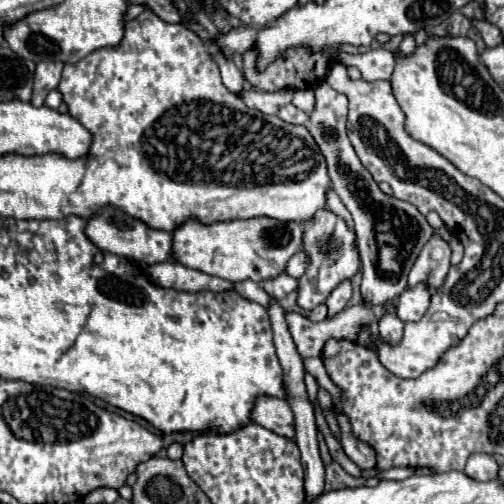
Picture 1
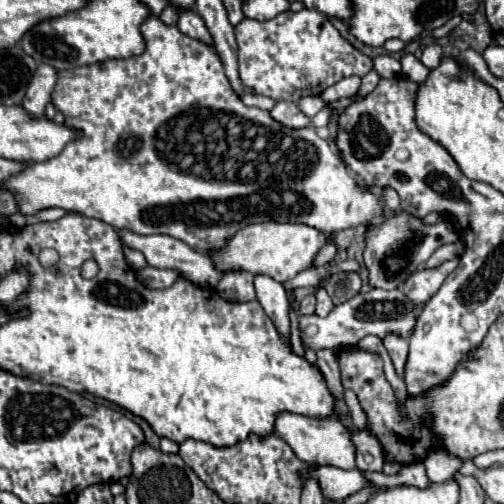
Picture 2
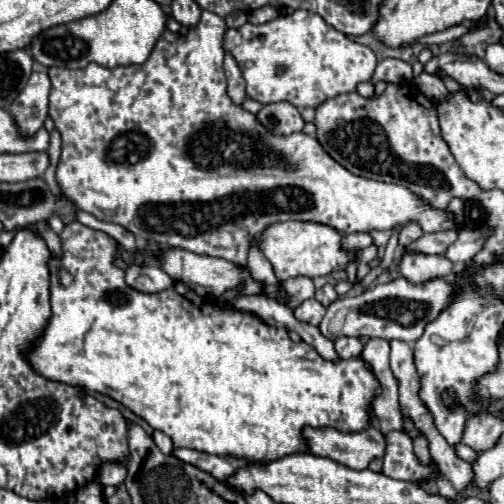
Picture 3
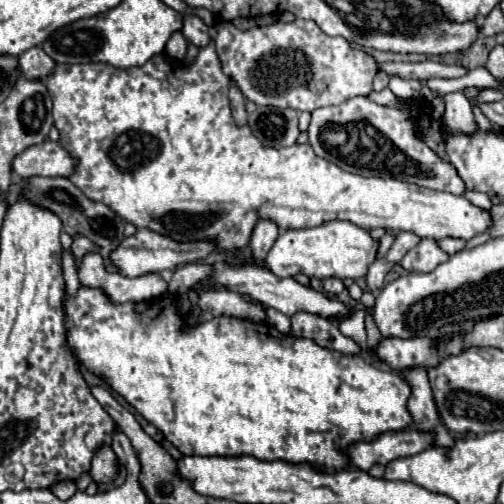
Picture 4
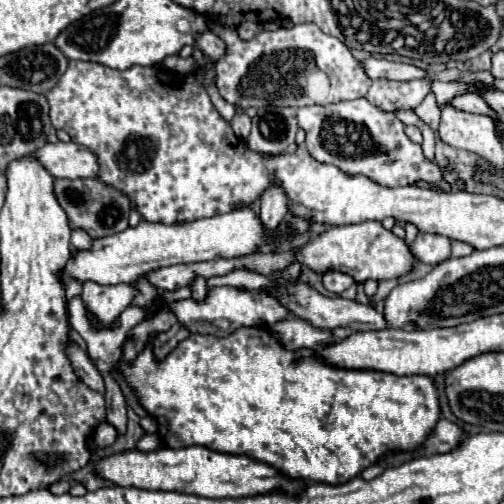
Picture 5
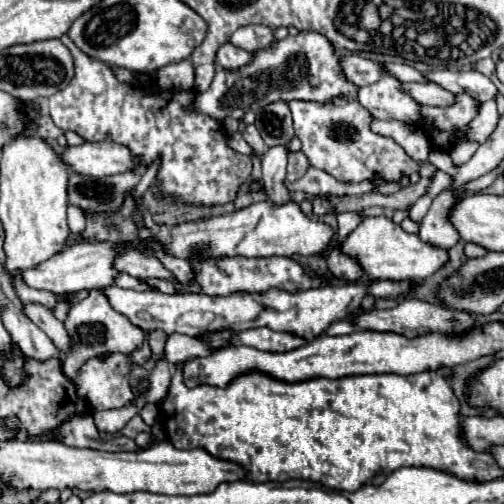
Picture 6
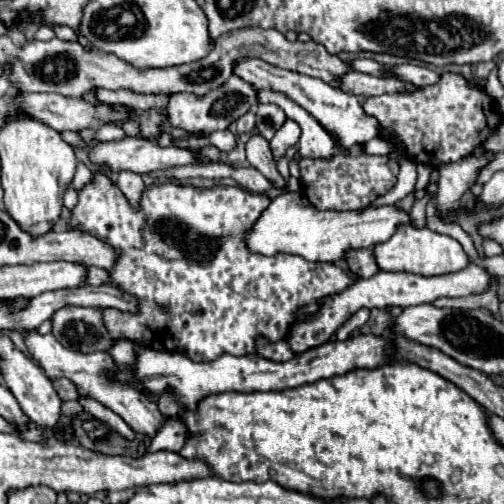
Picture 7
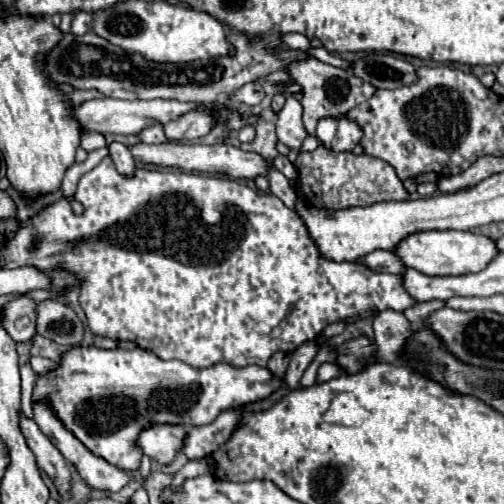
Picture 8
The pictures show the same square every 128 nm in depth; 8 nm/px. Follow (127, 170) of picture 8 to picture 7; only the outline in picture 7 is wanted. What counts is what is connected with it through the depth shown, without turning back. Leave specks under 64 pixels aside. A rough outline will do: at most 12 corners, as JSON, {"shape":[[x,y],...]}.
{"shape":[[118,172],[118,186],[136,206],[144,190],[142,176]]}

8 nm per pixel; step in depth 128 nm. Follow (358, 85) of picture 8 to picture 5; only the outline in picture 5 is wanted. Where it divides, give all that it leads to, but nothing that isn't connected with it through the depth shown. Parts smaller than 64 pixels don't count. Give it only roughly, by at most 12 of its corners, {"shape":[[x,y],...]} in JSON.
{"shape":[[474,92],[454,96],[448,106],[474,112],[494,114],[494,110]]}

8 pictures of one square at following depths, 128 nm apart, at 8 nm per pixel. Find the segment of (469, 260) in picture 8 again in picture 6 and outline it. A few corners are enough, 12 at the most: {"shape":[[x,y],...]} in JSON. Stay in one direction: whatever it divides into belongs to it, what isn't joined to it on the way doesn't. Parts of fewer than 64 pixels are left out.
{"shape":[[364,218],[342,250],[372,280],[424,280],[450,260],[390,218]]}

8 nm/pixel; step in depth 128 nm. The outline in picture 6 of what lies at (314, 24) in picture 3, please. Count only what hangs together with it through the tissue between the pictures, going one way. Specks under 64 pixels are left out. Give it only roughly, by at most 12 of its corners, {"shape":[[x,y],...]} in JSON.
{"shape":[[318,32],[218,70],[188,110],[216,122],[276,100],[356,98]]}

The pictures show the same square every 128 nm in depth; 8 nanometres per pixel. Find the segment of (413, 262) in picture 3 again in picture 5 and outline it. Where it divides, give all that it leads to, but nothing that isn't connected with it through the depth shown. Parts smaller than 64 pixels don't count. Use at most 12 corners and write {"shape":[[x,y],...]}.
{"shape":[[418,232],[412,252],[424,264],[450,258],[446,236]]}

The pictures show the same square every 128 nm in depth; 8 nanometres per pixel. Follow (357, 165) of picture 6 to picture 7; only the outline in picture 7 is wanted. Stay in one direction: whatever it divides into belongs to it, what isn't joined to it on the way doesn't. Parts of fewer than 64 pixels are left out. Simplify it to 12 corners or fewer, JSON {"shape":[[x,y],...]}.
{"shape":[[272,90],[256,98],[278,104],[300,124],[298,148],[306,158],[330,158],[336,140],[304,108]]}

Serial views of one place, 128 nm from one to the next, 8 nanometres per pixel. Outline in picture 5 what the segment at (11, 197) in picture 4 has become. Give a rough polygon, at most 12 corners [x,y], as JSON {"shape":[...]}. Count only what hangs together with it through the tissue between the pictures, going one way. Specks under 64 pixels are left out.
{"shape":[[100,178],[56,180],[72,228],[128,228],[128,198]]}

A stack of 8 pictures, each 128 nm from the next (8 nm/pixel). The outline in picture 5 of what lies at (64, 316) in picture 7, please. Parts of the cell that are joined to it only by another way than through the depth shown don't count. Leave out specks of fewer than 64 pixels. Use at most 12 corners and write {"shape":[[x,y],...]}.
{"shape":[[86,282],[82,302],[98,322],[110,328],[130,306],[130,284],[100,286]]}

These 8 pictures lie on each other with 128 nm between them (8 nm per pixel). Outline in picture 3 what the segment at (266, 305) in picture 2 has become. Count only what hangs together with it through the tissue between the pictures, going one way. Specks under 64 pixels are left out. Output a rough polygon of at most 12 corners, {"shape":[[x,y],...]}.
{"shape":[[256,244],[248,254],[248,268],[252,278],[264,282],[264,294],[276,298],[280,286],[272,264]]}

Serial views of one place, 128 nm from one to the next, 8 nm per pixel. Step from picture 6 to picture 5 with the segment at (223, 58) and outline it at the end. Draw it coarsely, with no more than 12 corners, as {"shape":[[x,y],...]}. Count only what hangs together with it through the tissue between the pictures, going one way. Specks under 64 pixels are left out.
{"shape":[[210,30],[196,40],[212,62],[226,52],[224,40]]}

